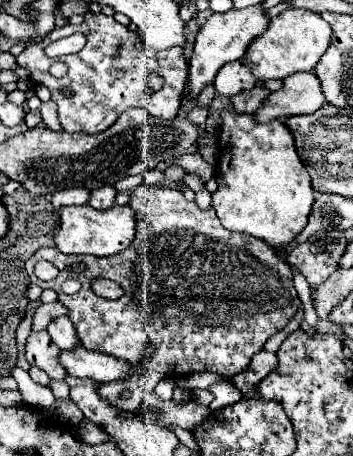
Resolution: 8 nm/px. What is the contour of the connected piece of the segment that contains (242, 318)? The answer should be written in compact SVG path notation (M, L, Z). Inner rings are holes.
M141 184L131 194L129 206L135 210L137 232L133 242L123 252L115 256L107 256L107 258L93 258L93 256L63 254L57 248L41 248L25 262L25 270L33 284L41 288L53 288L57 292L59 302L69 308L69 318L77 330L79 344L85 346L87 350L115 356L117 360L127 362L135 370L137 364L145 360L143 358L145 342L151 340L155 344L155 356L147 362L147 374L131 376L125 380L121 378L117 382L99 386L99 392L109 402L129 412L137 412L143 398L149 392L153 392L157 382L163 378L177 380L191 372L203 372L203 370L217 372L221 376L235 376L243 372L249 366L251 356L263 350L265 342L287 326L287 322L293 318L293 314L301 306L301 300L293 286L293 274L287 262L279 260L279 256L269 244L265 244L263 240L255 240L249 234L225 230L213 210L209 212L199 210L195 202L185 200L183 192L177 186ZM39 260L47 260L55 268L59 268L59 276L53 278L51 282L39 280L33 274L33 266ZM73 262L83 262L87 270L83 274L69 272L69 266ZM67 278L79 280L81 290L71 296L63 294L61 284ZM93 278L109 278L117 282L125 294L119 300L99 298L91 292Z

